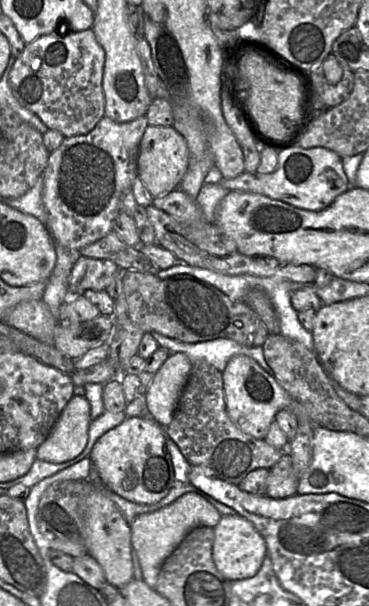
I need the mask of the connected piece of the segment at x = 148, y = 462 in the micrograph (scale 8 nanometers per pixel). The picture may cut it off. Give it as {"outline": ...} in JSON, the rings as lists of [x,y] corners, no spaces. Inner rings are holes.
{"outline":[[[127,417],[97,440],[89,456],[101,482],[131,502],[154,504],[175,485],[166,431],[152,417]]]}

